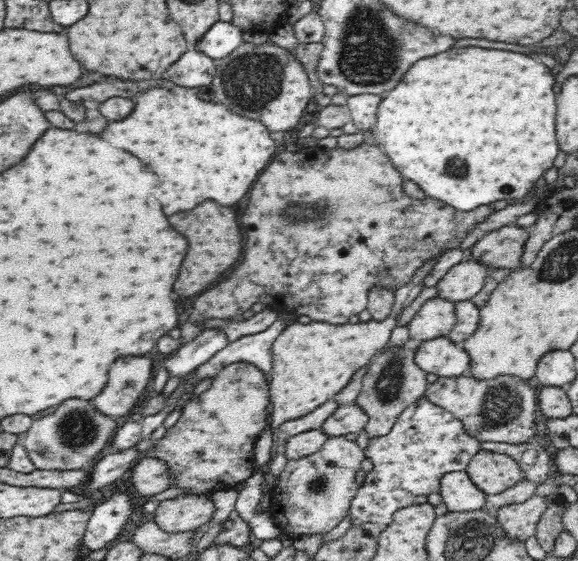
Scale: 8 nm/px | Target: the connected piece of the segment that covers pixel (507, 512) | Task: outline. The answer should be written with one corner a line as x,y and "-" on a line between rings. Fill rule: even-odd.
531,496
526,502
503,506
495,513
495,522
506,537
523,543
535,535
538,520
544,514
548,501
544,496

